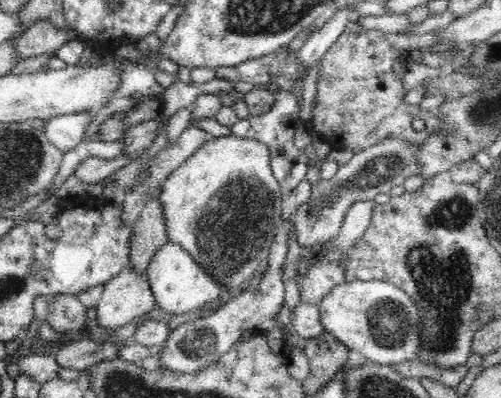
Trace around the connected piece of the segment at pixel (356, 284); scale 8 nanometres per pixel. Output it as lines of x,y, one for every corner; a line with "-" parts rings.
352,280
335,286
320,302
319,315
323,328
336,336
350,350
357,350
370,362
398,366
405,360
416,359
422,343
421,308
401,288
384,280

